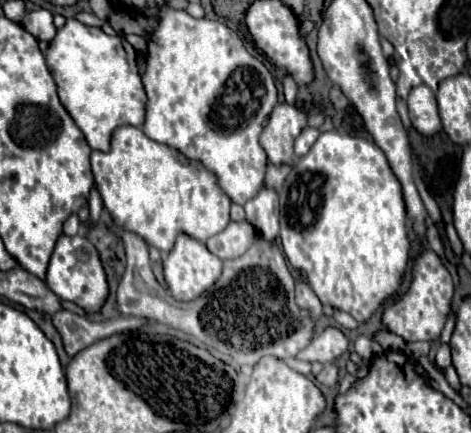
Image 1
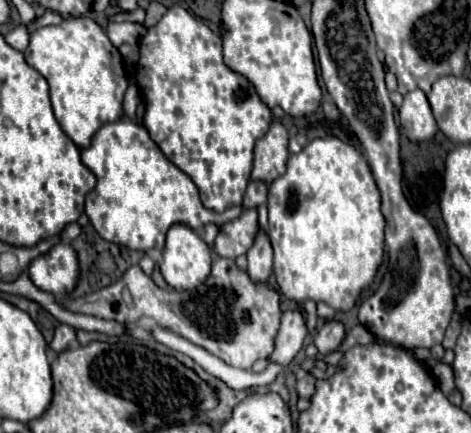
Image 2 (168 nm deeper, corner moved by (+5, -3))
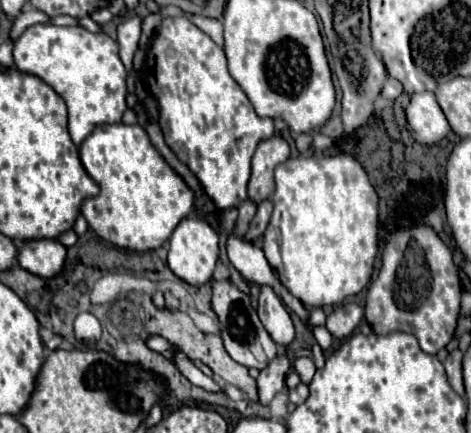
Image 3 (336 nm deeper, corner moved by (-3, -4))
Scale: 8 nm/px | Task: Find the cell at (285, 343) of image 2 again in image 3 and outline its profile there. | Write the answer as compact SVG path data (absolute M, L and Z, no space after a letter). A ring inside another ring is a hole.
M282 349L276 359L272 359L272 363L268 363L266 369L260 371L258 375L258 391L260 391L260 403L268 405L272 401L272 397L284 389L286 385L286 375L292 367L290 357L286 355L286 351Z

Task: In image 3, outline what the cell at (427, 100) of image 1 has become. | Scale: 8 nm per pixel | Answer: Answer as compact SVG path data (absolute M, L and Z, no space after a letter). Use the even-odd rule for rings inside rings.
M432 91L412 95L410 105L406 107L406 119L418 143L426 143L426 145L438 143L450 131L450 125Z

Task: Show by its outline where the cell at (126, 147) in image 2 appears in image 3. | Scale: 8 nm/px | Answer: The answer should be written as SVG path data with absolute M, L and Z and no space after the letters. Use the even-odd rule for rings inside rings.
M98 125L80 145L80 161L98 183L100 193L82 203L88 225L106 241L130 251L162 247L176 225L196 209L196 195L184 179L164 161L146 129L136 125Z

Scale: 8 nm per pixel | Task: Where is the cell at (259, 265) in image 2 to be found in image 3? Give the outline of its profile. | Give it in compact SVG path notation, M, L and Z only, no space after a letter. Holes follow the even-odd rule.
M270 285L260 287L260 297L258 297L258 315L260 321L264 323L266 331L272 335L272 339L286 347L294 339L294 327L292 319L280 301L280 297L274 293Z

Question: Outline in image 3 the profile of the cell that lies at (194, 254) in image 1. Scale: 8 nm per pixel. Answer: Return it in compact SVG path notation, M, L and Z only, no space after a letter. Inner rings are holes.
M198 215L182 219L170 237L168 267L182 281L186 281L190 285L204 285L212 279L216 261L218 261L218 235L216 235L216 231Z

